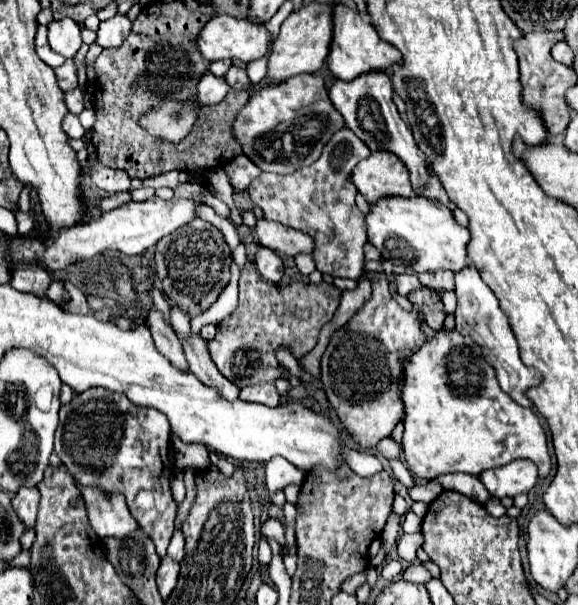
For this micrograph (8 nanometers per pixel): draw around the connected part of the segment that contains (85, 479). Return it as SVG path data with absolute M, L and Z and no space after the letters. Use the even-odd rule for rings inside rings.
M89 388L75 396L59 410L59 426L55 432L55 454L61 458L67 472L81 486L95 486L105 494L123 494L127 506L145 534L151 536L159 558L165 558L171 534L175 530L173 520L177 512L175 498L171 494L171 458L169 458L169 422L163 412L155 408L137 408L125 394L109 392L107 388Z

